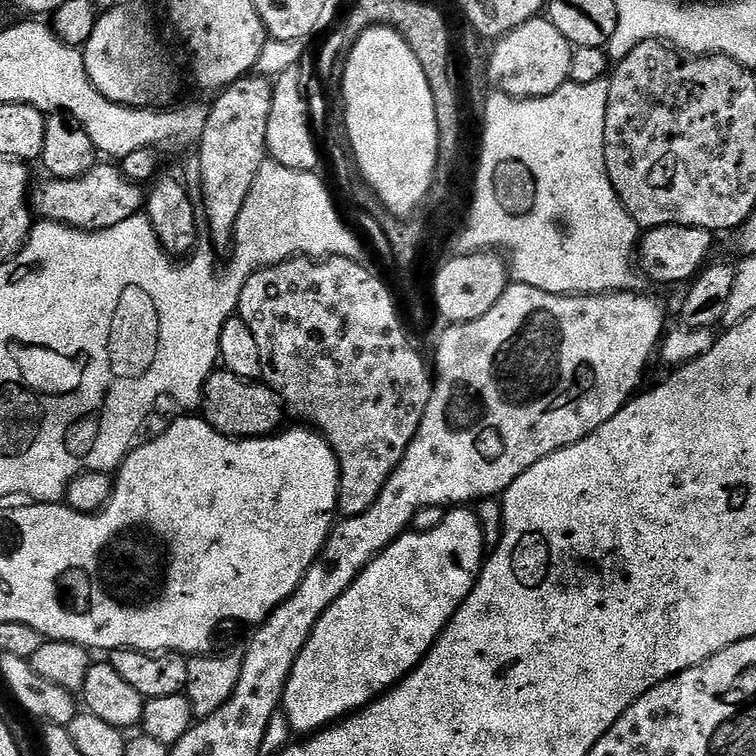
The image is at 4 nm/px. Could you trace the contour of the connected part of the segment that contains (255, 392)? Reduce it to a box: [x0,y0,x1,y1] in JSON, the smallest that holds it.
[202,370,286,438]

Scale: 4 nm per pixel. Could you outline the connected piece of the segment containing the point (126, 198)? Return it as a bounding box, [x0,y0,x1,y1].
[30,162,146,232]

